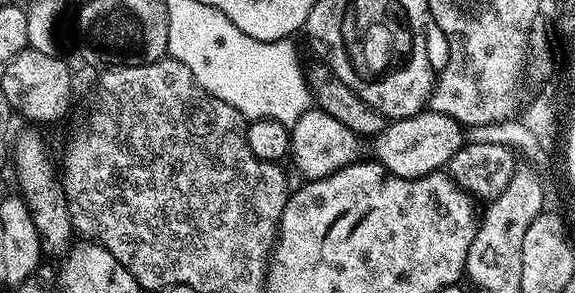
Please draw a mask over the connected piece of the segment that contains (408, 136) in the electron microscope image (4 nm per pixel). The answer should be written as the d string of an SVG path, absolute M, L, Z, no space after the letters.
M432 109L421 110L416 116L395 118L385 130L378 133L377 161L389 174L398 178L422 178L425 174L437 174L449 167L454 153L464 145L464 127L452 116L444 116Z

